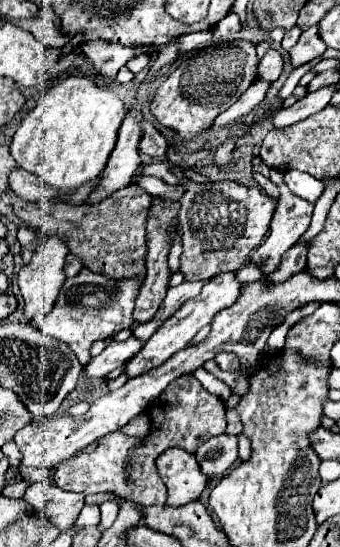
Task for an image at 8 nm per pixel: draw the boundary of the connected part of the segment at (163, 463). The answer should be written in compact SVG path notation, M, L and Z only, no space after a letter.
M181 448L165 450L157 460L157 472L167 486L167 504L185 506L197 500L207 486L207 476L201 472L195 454Z

